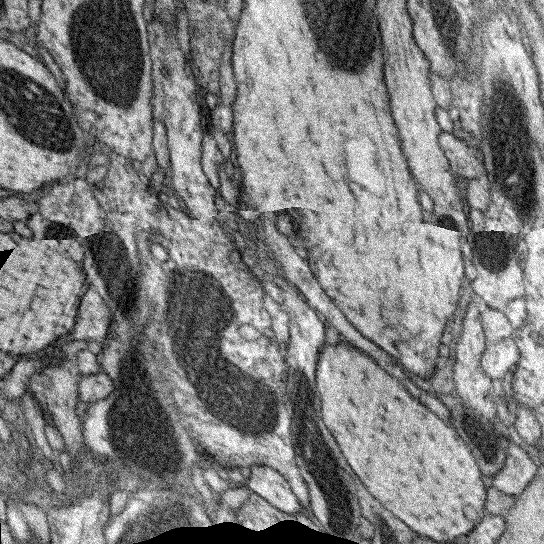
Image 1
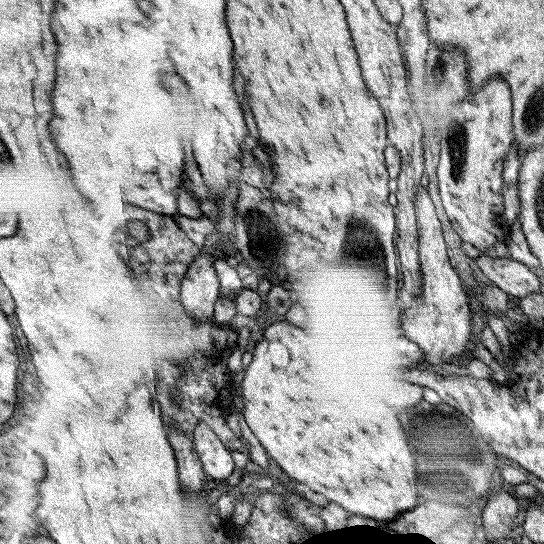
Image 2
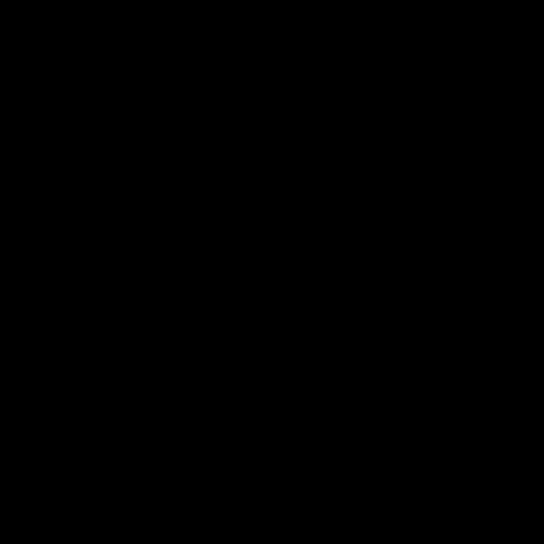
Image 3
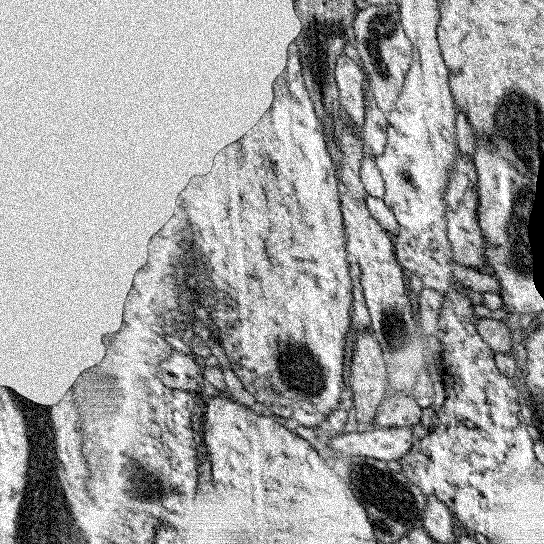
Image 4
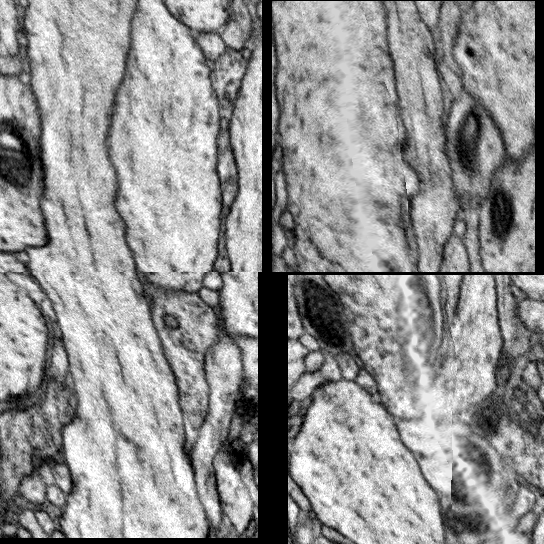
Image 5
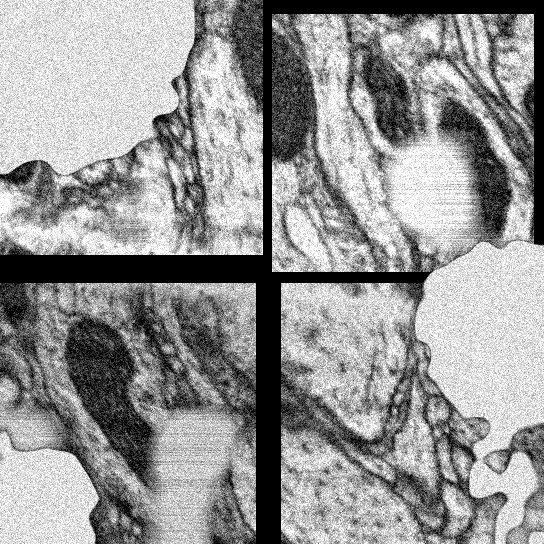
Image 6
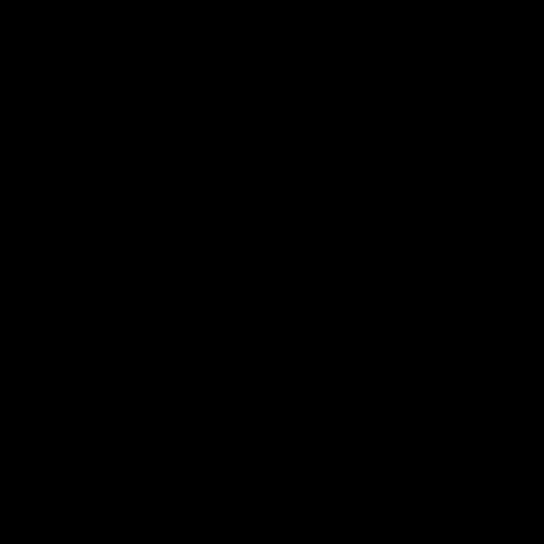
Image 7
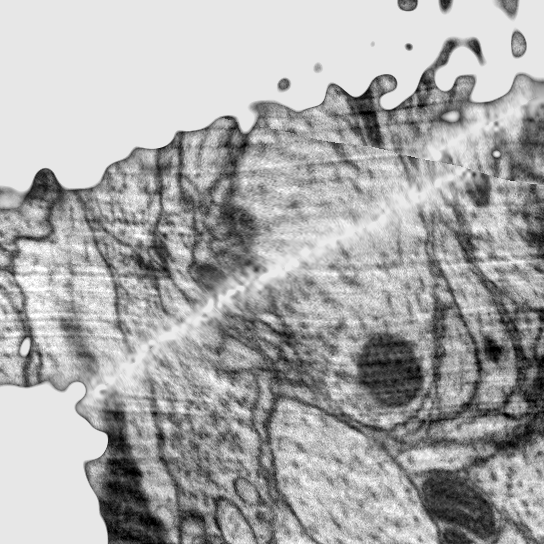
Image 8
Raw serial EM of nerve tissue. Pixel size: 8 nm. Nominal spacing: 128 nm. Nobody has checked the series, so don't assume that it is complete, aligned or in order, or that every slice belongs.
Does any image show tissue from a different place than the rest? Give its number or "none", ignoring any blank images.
none

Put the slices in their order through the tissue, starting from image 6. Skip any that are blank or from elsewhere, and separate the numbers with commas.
6, 1, 4, 8, 2, 5

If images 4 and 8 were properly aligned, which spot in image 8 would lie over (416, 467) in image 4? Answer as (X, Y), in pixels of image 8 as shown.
(485, 476)

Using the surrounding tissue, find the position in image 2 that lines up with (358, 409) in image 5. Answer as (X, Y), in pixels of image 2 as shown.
(303, 349)

